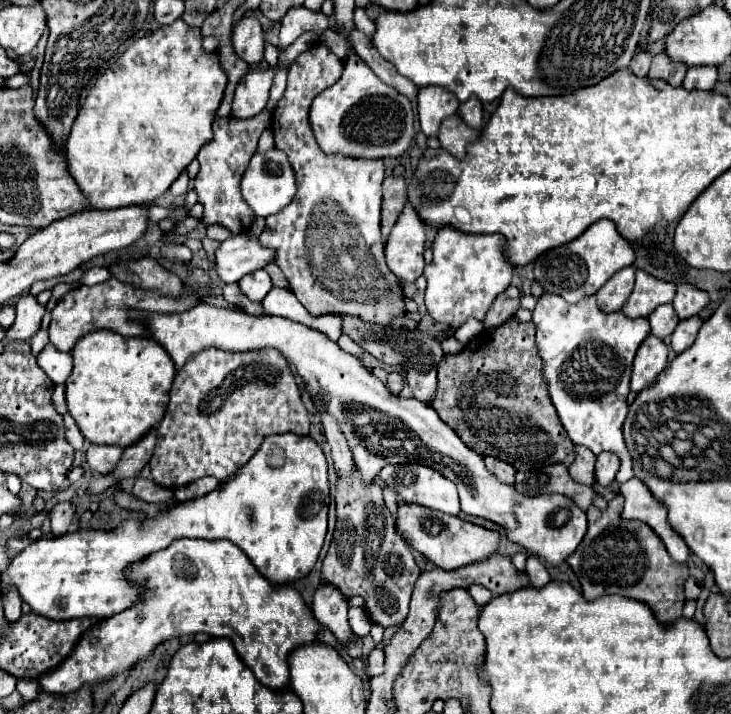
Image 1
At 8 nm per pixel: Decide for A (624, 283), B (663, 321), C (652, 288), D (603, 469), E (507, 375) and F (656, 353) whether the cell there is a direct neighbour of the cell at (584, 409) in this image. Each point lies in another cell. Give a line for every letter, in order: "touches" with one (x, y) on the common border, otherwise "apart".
A: touches (601, 308)
B: touches (649, 325)
C: touches (632, 317)
D: touches (618, 459)
E: touches (546, 387)
F: touches (632, 361)

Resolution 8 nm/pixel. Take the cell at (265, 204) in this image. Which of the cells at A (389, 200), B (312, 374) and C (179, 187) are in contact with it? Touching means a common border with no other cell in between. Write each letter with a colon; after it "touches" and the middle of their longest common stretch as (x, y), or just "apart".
A: apart
B: apart
C: apart

